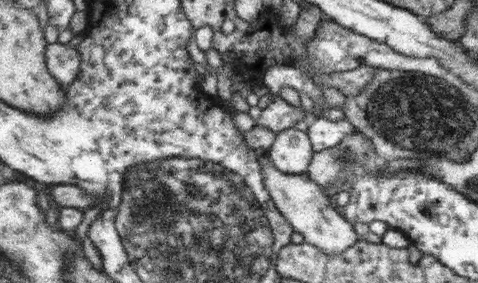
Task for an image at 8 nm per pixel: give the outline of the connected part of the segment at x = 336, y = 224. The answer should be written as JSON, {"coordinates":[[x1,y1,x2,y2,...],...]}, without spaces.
{"coordinates":[[274,164,261,167,264,174,265,186,272,193,277,209,289,220,293,229,304,237,304,244,315,245,323,254,337,256,343,254,357,240,353,226,331,204,325,191,305,174,285,174,278,171]]}

